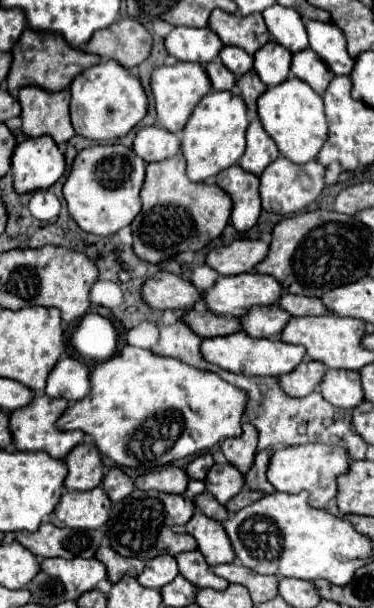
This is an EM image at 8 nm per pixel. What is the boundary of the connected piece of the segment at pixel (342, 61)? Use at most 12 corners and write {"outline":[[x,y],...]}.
{"outline":[[307,22],[309,46],[335,72],[355,60],[333,22]]}

